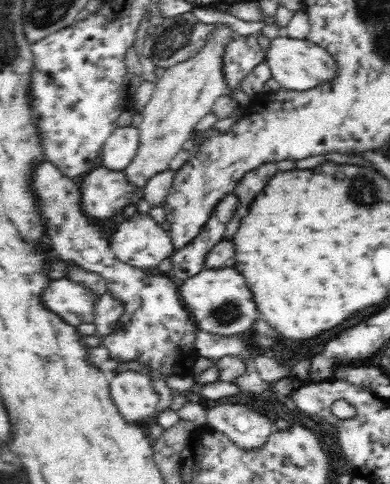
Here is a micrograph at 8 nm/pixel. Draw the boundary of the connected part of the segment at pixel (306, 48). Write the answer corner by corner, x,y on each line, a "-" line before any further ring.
279,35
271,41
264,62
270,67
272,78
288,91
308,91
314,87
330,85
340,77
340,67
331,52
308,39

